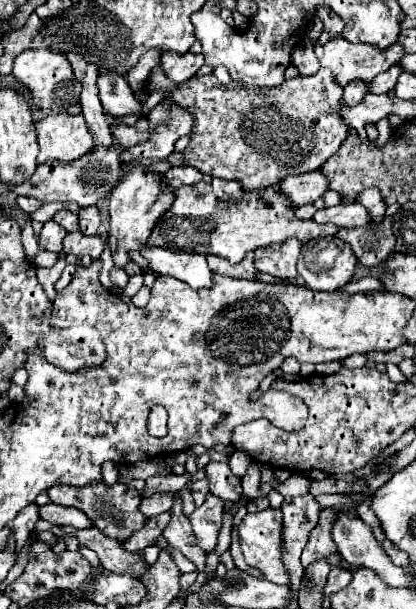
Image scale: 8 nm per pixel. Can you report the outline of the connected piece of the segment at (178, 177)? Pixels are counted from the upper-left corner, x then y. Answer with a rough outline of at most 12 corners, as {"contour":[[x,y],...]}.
{"contour":[[191,166],[173,168],[163,174],[175,188],[183,184],[211,182],[209,176]]}

